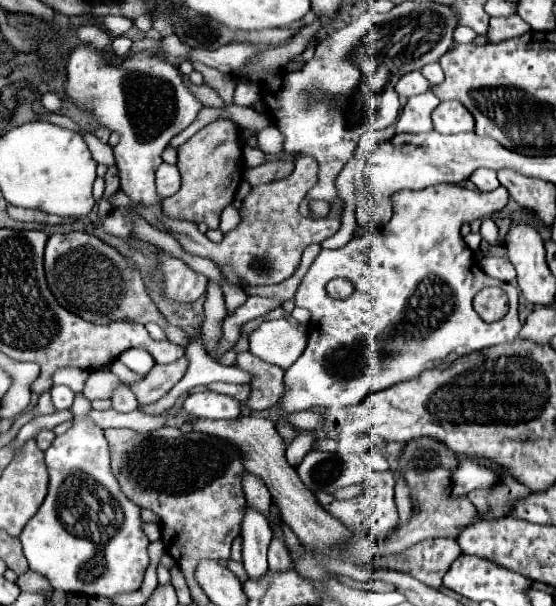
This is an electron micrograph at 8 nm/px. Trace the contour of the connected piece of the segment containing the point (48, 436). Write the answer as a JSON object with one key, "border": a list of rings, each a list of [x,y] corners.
{"border":[[[39,430],[39,434],[35,436],[35,442],[37,442],[39,450],[47,450],[53,440],[55,440],[55,432],[53,430]]]}

